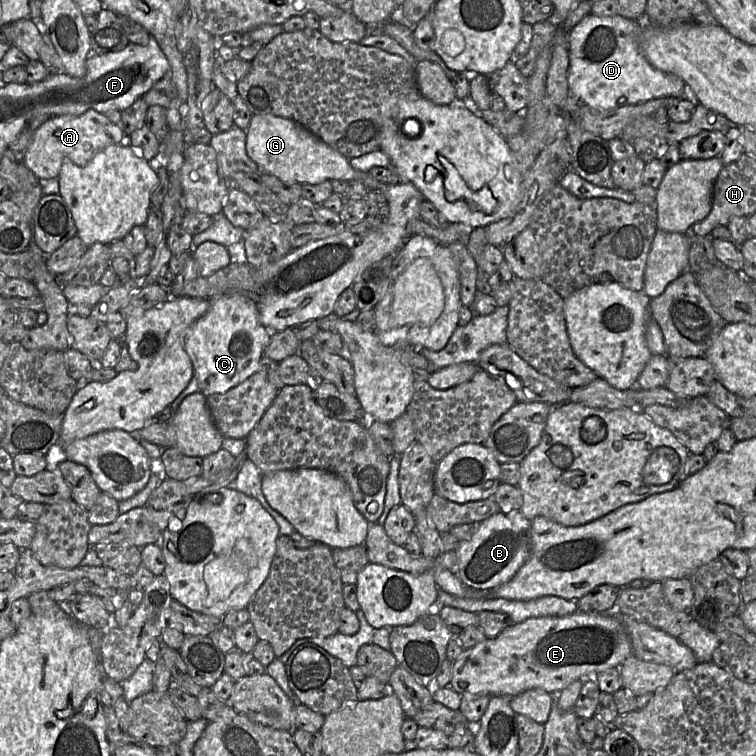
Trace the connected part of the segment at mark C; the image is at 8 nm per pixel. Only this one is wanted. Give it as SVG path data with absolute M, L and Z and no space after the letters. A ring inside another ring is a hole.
M235 293L210 298L209 309L193 323L185 339L201 392L206 396L224 393L255 373L271 335L261 323L256 303L248 296Z

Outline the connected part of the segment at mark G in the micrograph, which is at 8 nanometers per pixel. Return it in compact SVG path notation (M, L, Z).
M272 114L253 115L246 129L246 151L263 172L286 182L316 185L333 180L361 180L370 175L354 169L350 160L293 120Z

